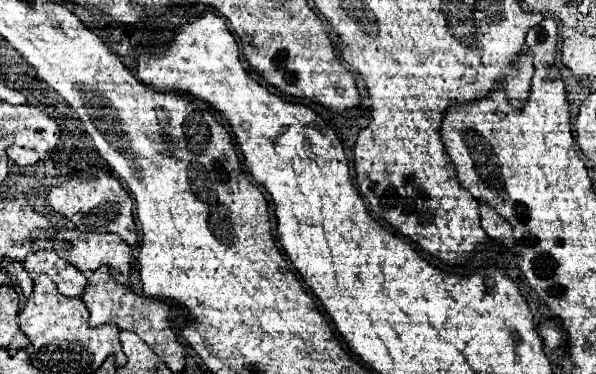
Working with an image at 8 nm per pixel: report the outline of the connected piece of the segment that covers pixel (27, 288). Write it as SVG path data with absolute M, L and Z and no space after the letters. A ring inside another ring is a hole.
M23 270L18 274L17 281L23 295L28 299L34 290L34 283L30 278L29 273L26 270Z

